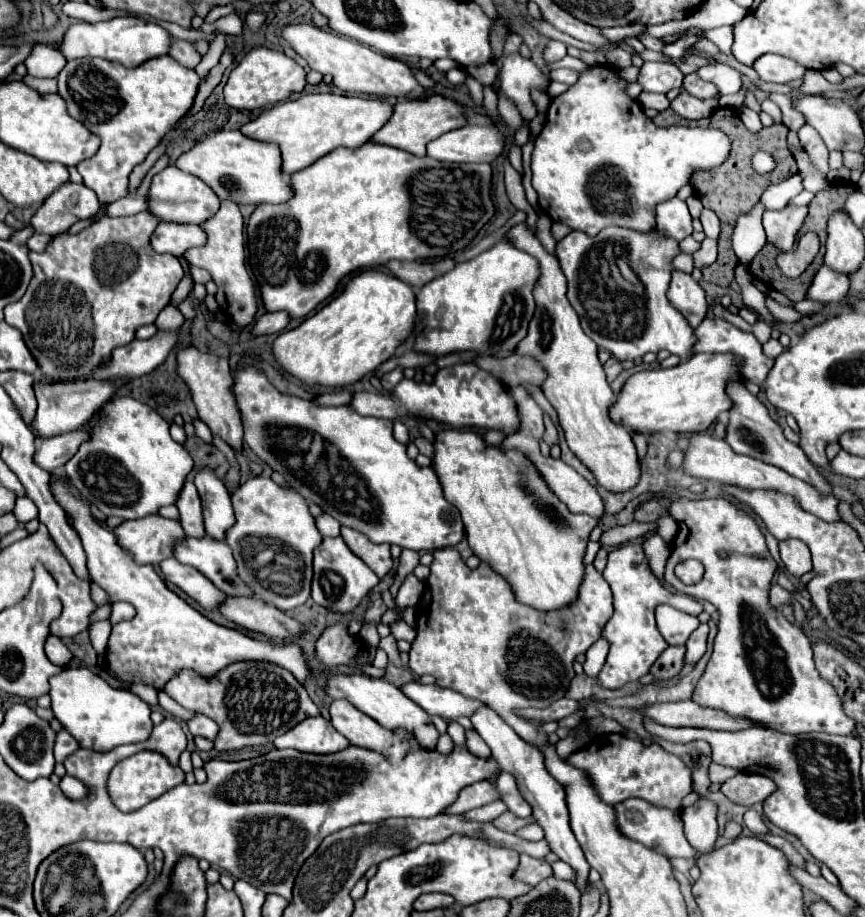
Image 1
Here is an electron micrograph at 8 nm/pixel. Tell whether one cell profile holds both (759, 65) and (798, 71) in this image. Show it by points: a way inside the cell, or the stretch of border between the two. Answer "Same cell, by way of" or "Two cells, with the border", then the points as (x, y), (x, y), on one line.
Same cell, by way of (778, 68)

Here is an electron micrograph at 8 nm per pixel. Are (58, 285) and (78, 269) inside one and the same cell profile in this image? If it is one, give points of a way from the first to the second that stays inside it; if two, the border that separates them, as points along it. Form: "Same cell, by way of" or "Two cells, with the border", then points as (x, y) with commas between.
Same cell, by way of (71, 275)

